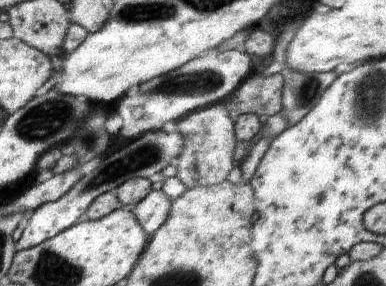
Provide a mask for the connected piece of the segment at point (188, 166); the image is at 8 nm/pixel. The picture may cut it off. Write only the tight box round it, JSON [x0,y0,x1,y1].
[174,102,237,189]

